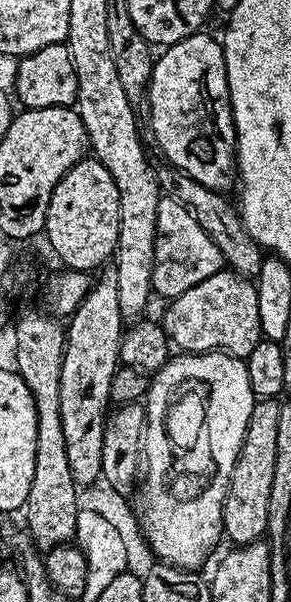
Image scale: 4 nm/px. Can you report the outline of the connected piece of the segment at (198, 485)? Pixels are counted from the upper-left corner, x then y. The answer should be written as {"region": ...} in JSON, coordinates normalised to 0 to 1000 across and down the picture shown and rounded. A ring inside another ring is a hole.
{"region":[[[777,585],[605,588],[519,626],[488,739],[488,764],[502,776],[460,831],[460,849],[540,932],[595,937],[601,944],[674,947],[763,897],[763,847],[790,787],[804,787],[845,721],[845,701],[859,701],[859,681],[873,681],[883,663],[859,641],[849,603]]]}

